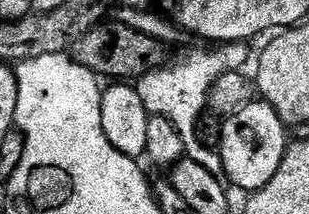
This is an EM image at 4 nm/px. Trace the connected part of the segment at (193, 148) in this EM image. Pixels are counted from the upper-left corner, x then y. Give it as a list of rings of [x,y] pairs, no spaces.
[[[222,43],[217,47],[206,47],[210,49],[194,49],[191,53],[184,54],[179,61],[171,60],[136,81],[140,99],[144,99],[144,107],[151,117],[170,120],[183,140],[185,156],[200,163],[200,167],[208,167],[208,171],[212,171],[212,175],[216,175],[216,179],[220,179],[224,186],[229,186],[230,180],[224,171],[221,152],[204,147],[197,141],[197,121],[207,112],[212,83],[216,83],[216,79],[220,79],[220,75],[225,73],[245,70],[246,60],[250,57],[250,47],[246,43]]]

